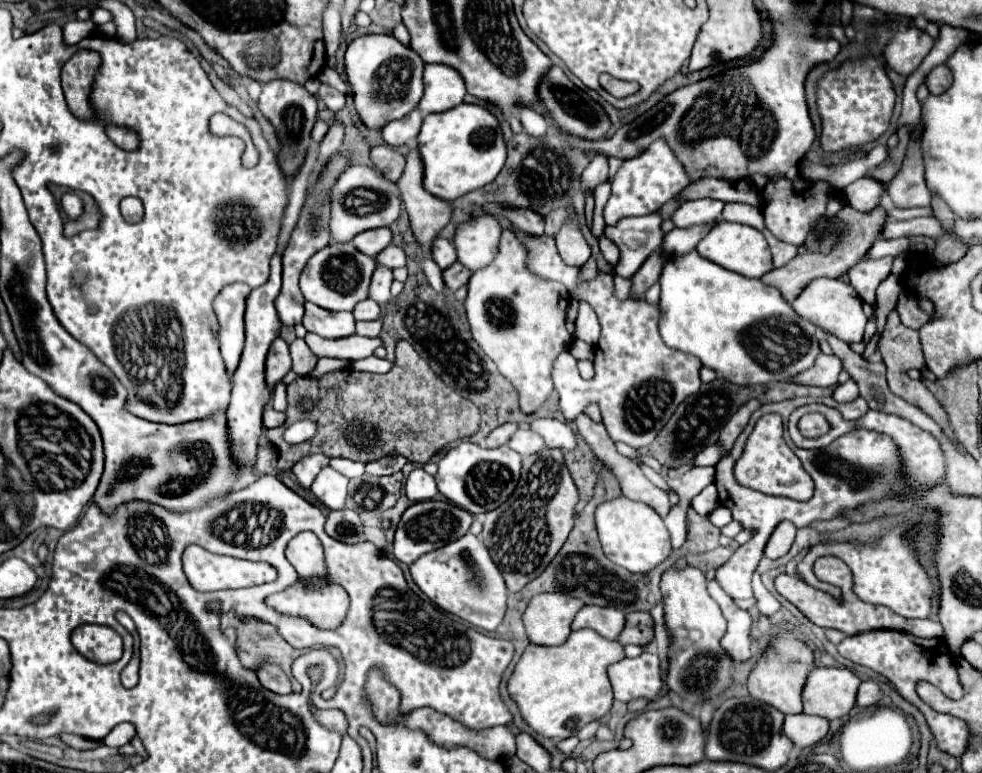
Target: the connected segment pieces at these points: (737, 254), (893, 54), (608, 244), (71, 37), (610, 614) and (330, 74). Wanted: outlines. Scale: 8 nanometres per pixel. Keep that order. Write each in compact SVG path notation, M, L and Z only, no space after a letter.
M721 220L719 224L715 224L715 228L697 244L697 250L701 256L709 258L711 262L743 274L747 278L761 278L765 272L773 270L773 262L771 262L771 252L767 246L765 236L751 228L751 226L743 226L743 224L735 224L735 222L725 222Z
M909 28L905 32L895 32L883 50L883 58L891 70L901 76L913 74L923 58L933 48L933 38L927 32Z
M606 236L600 238L599 240L600 250L604 256L604 258L615 267L620 258L620 251L617 246Z
M69 20L63 26L63 42L65 44L77 44L81 42L85 36L91 36L95 32L95 24L91 20Z
M583 606L579 614L575 616L573 630L591 628L605 636L607 640L615 640L621 630L625 628L625 612L619 612L617 608L601 608L601 606Z
M327 65L323 67L323 70L317 76L322 83L328 84L343 93L347 93L350 90L348 83L344 81L335 70L331 70Z

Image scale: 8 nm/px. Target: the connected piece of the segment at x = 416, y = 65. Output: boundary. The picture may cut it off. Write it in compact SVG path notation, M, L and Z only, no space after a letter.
M365 34L355 38L345 54L345 72L347 80L355 92L355 108L361 114L361 120L369 128L383 128L389 120L403 118L413 108L417 108L423 92L423 60L413 48L401 44L393 34Z

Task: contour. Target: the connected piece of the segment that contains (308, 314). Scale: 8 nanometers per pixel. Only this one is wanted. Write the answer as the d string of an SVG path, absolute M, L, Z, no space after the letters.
M311 302L305 304L303 325L308 332L324 338L345 338L355 334L355 318L351 312L329 312Z

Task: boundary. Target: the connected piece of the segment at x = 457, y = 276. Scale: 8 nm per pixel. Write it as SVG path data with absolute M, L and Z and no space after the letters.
M455 262L451 268L443 270L443 278L445 278L447 290L455 292L455 290L459 290L461 286L465 286L465 284L469 282L471 274L467 272L467 268L465 268L461 262Z

